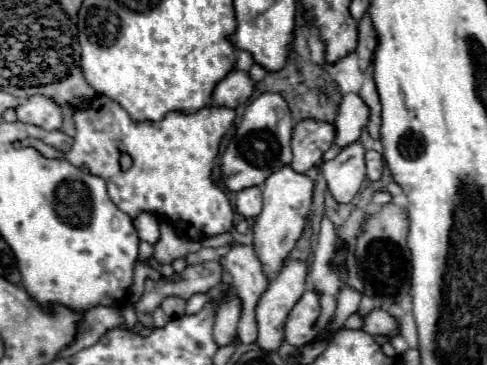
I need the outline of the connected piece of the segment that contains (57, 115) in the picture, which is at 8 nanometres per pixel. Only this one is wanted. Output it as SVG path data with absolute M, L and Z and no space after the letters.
M40 95L22 101L16 109L16 115L22 123L30 123L42 129L60 129L62 125L60 107L54 101L48 101L48 97Z

